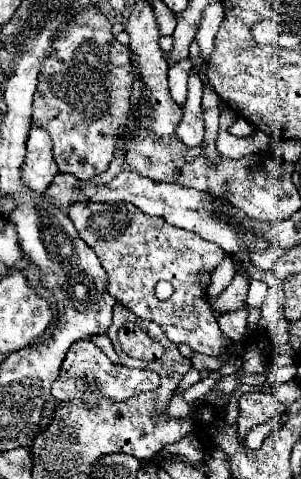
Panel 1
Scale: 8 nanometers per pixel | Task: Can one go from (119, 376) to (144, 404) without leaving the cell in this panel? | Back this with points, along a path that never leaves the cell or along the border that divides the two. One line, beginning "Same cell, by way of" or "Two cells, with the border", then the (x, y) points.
Two cells, with the border (94, 407), (97, 401), (100, 401), (102, 398), (120, 403), (149, 391), (156, 391), (160, 387), (161, 380), (157, 372), (149, 371), (149, 369)

